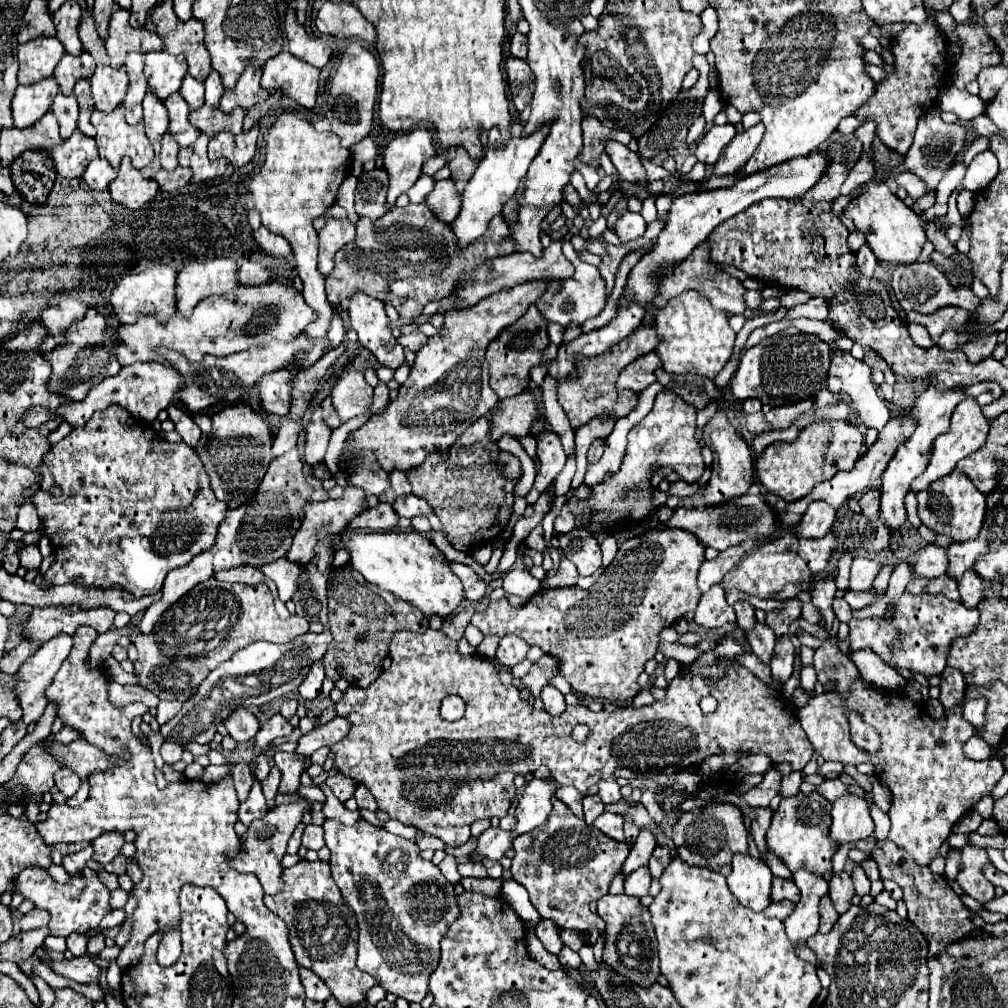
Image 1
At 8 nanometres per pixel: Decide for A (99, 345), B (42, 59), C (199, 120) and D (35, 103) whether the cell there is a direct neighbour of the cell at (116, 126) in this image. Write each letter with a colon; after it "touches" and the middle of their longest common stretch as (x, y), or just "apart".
A: apart
B: apart
C: apart
D: apart

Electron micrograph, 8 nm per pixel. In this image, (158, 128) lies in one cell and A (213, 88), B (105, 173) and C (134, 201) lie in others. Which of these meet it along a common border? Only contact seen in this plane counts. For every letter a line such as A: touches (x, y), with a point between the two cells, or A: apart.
A: apart
B: apart
C: apart

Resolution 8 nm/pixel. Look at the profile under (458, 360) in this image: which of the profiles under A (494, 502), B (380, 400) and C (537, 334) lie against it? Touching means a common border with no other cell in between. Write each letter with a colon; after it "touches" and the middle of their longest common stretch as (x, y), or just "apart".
A: touches (451, 444)
B: touches (381, 410)
C: touches (490, 343)

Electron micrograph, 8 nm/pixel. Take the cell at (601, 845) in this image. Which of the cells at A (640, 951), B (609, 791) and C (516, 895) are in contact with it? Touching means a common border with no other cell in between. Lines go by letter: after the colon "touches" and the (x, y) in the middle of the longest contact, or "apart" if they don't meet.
A: touches (603, 921)
B: apart
C: touches (528, 896)

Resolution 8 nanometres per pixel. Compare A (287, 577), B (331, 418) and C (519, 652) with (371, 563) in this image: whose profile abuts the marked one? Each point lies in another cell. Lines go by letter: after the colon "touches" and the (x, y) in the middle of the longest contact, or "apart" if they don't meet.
A: apart
B: apart
C: apart

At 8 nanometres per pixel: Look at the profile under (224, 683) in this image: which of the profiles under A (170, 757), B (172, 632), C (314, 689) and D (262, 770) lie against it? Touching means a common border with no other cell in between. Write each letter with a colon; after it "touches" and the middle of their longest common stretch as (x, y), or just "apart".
A: touches (174, 742)
B: touches (234, 655)
C: touches (307, 672)
D: apart

